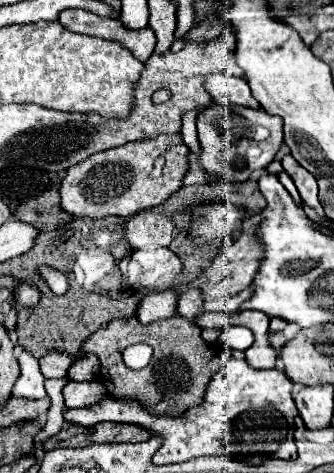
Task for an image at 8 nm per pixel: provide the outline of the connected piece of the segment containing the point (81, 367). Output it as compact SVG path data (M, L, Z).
M86 353L71 364L67 378L69 380L83 382L96 380L100 371L100 362L96 355Z

